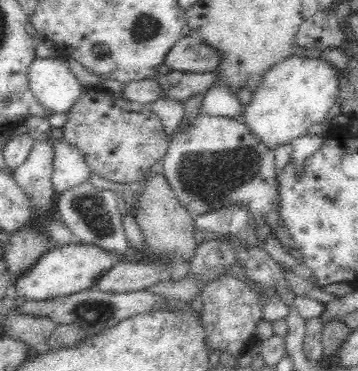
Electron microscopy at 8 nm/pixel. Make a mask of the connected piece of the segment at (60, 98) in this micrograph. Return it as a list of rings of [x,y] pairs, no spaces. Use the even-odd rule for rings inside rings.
[[[36,57],[28,70],[29,87],[34,96],[42,105],[48,114],[61,113],[68,111],[78,100],[83,92],[83,86],[72,73],[72,65],[69,61],[64,61],[59,57],[38,58]]]

